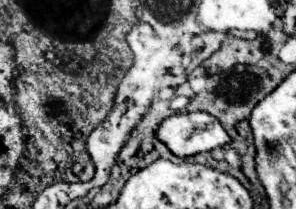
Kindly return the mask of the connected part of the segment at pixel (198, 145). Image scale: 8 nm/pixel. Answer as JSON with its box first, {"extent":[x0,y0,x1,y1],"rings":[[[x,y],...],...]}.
{"extent":[156,113,228,157],"rings":[[[180,113],[164,119],[156,131],[162,141],[176,157],[190,157],[212,151],[228,143],[228,133],[208,113]]]}

